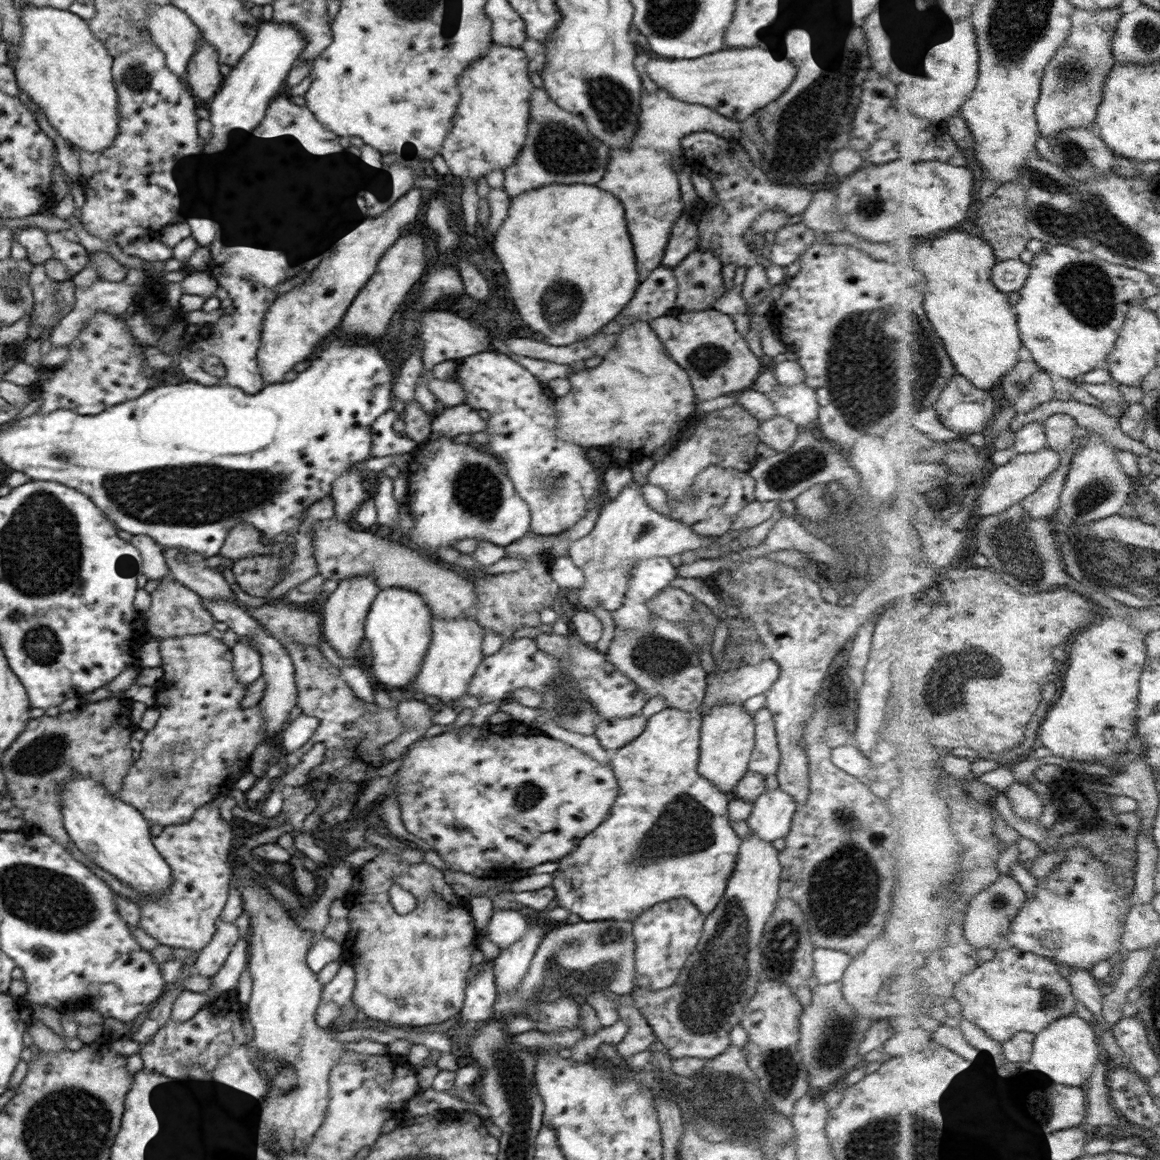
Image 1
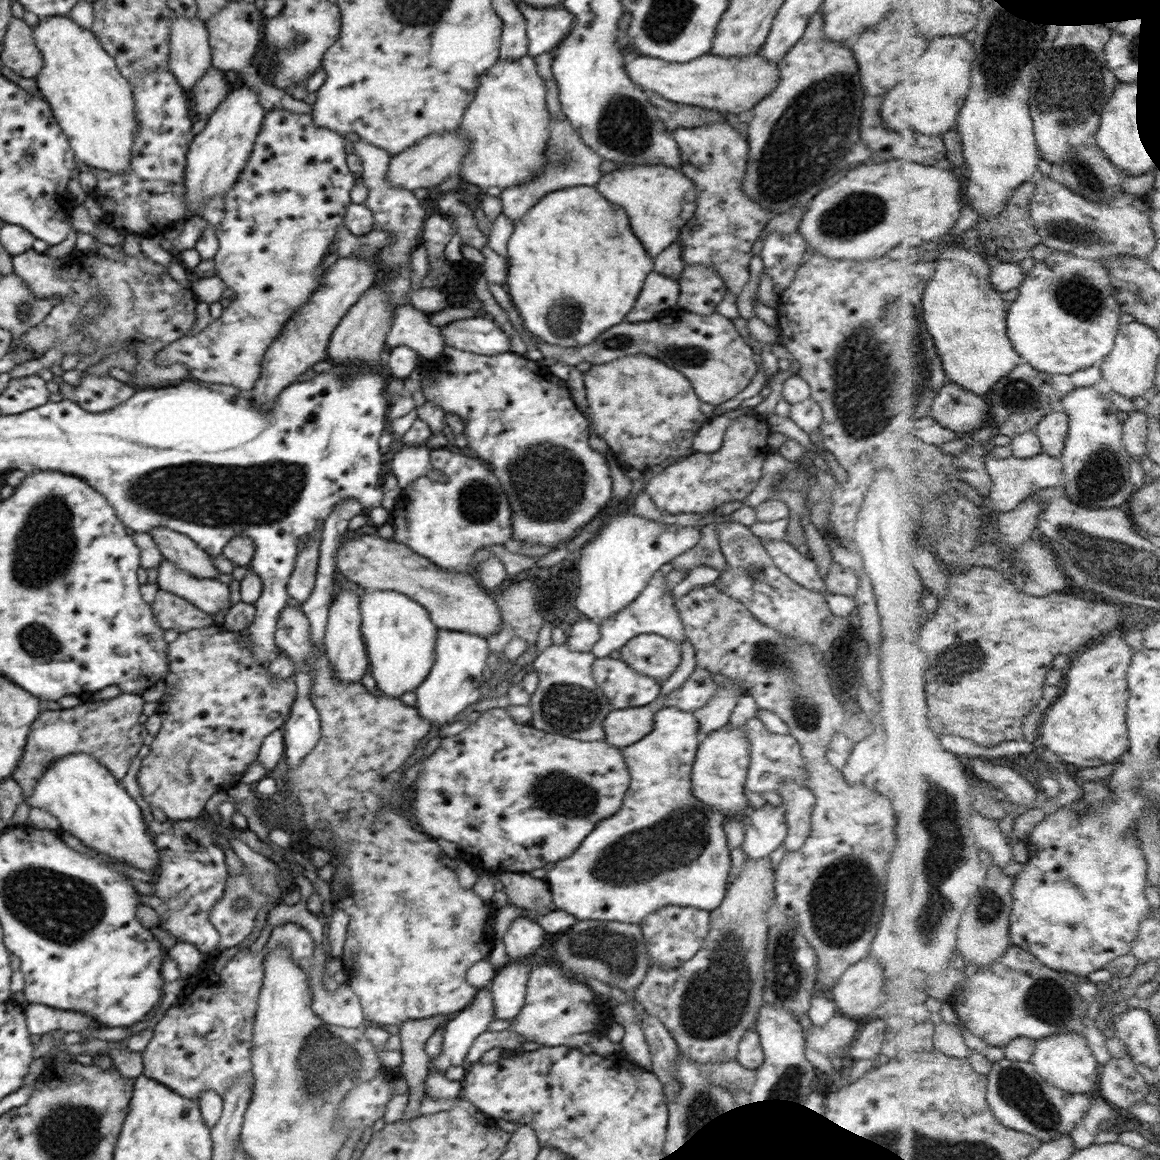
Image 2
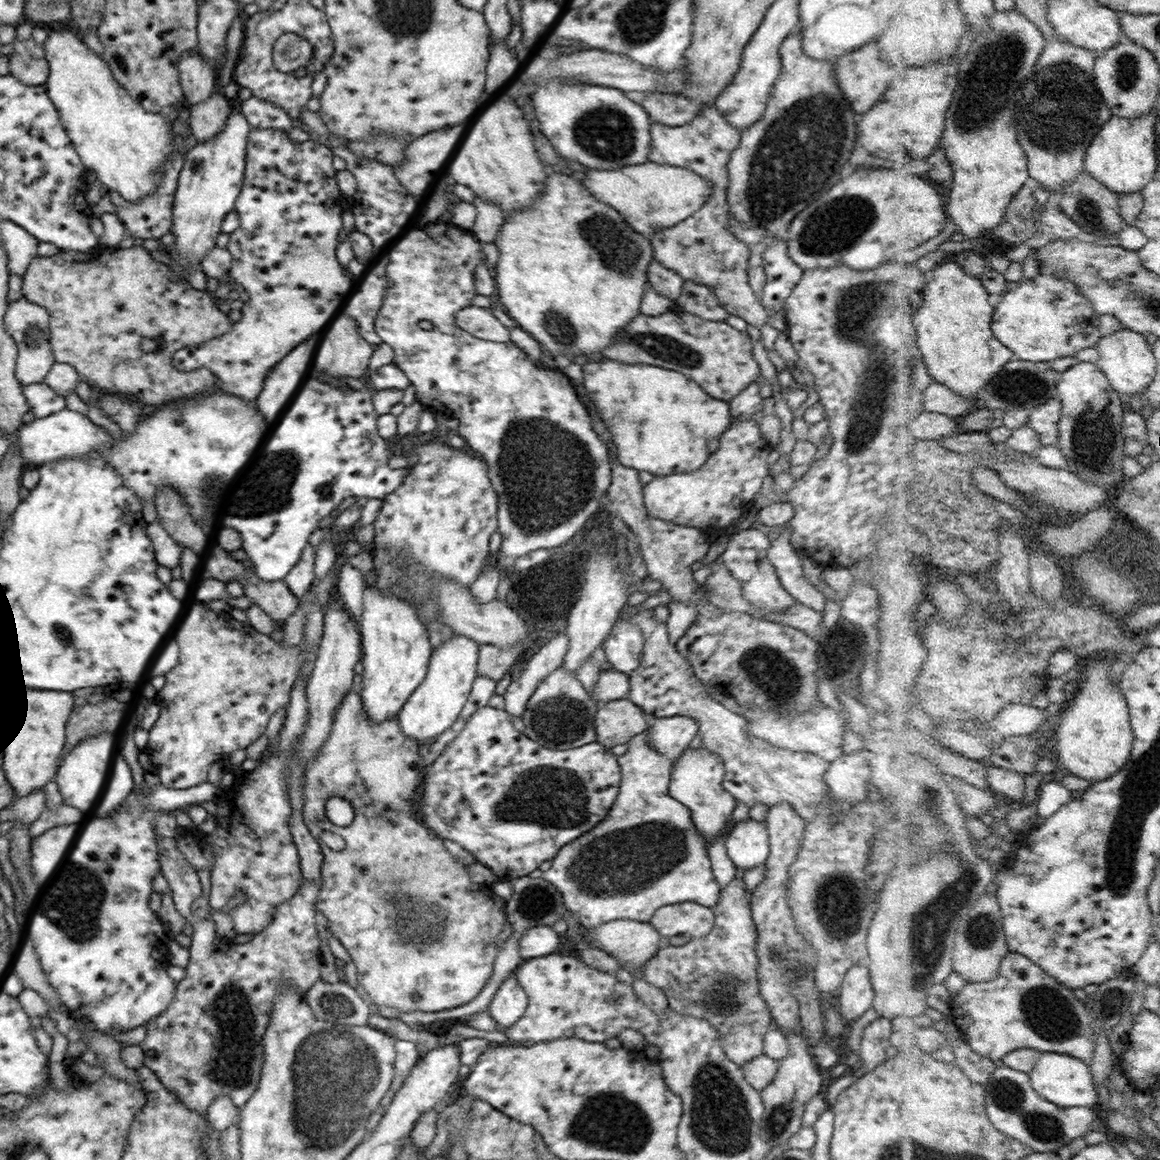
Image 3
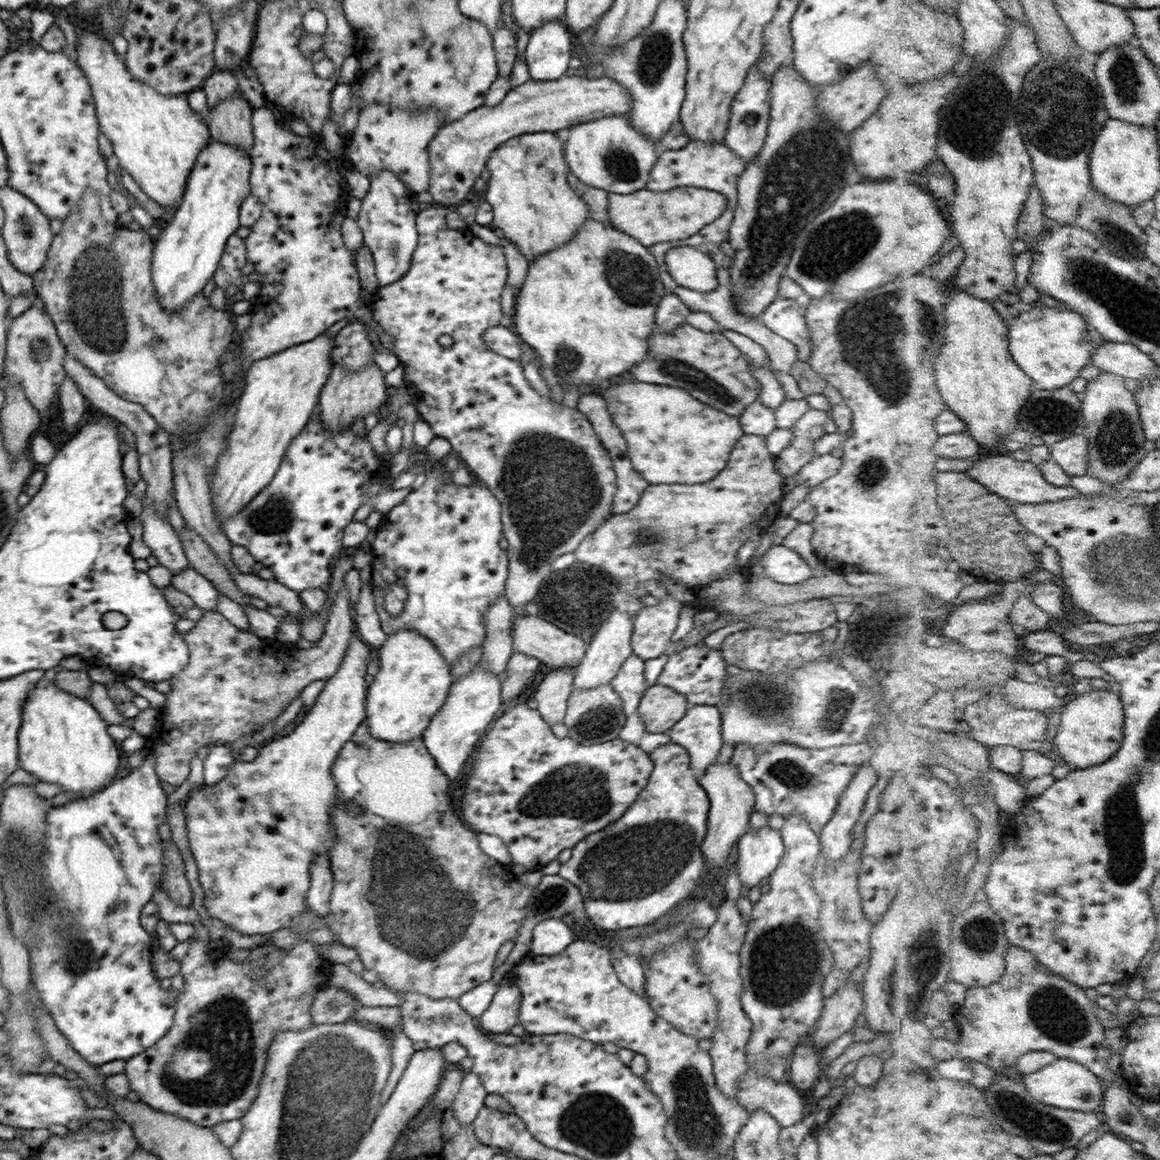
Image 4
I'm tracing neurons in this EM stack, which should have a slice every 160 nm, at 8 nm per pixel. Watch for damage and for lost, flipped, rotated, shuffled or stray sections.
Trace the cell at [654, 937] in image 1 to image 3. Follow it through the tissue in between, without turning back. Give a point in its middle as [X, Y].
[692, 921]

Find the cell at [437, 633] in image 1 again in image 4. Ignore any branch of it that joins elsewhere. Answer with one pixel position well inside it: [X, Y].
[474, 701]

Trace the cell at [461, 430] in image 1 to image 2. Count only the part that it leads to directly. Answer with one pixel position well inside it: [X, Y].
[408, 465]

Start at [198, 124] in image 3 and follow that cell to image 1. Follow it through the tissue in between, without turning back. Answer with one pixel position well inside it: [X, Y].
[204, 74]

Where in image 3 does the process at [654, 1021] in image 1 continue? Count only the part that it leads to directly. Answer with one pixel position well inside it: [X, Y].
[716, 979]

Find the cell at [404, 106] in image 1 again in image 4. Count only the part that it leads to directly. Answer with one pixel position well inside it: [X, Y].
[415, 48]

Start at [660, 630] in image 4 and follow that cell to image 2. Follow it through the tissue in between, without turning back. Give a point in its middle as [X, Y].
[649, 654]

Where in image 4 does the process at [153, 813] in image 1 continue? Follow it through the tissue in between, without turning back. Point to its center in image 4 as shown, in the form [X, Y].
[235, 683]

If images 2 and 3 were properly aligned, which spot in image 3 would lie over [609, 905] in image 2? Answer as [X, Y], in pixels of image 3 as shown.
[604, 902]

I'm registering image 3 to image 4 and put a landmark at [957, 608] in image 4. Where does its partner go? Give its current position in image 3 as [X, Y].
[944, 608]

